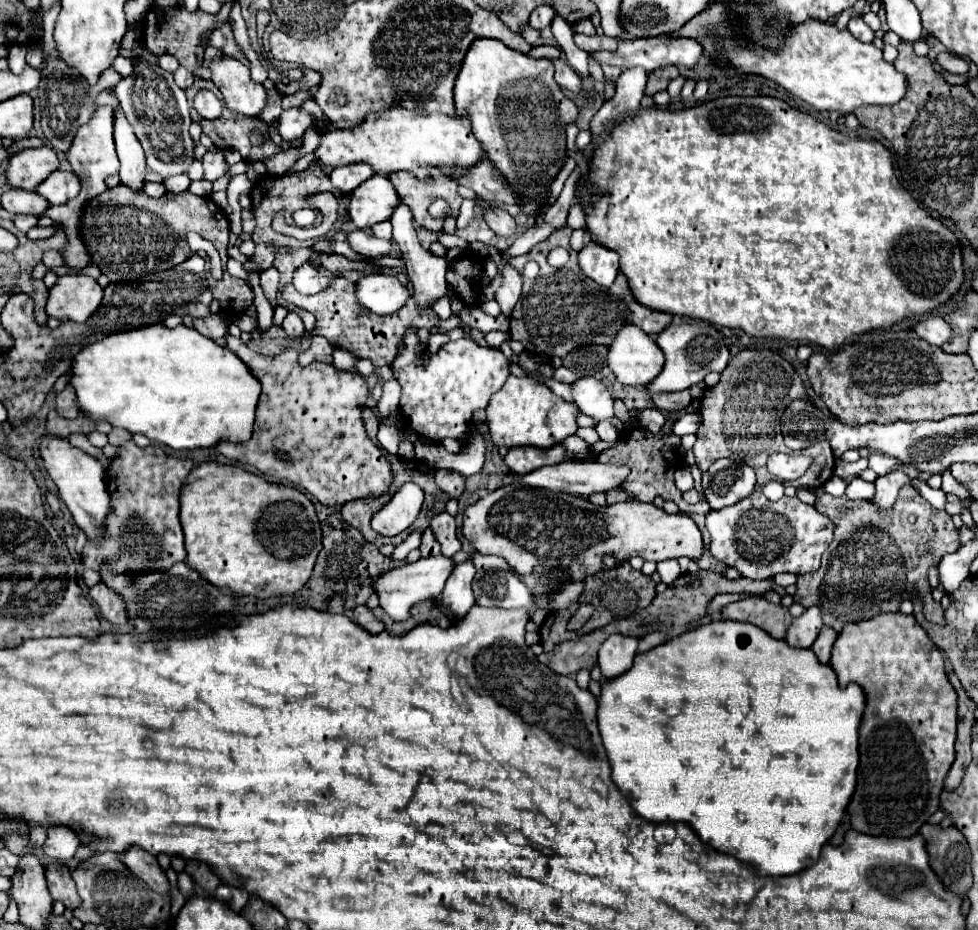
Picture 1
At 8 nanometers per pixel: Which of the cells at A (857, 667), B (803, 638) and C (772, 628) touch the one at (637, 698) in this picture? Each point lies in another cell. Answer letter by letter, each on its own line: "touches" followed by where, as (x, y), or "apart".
A: touches (858, 727)
B: touches (795, 646)
C: touches (770, 635)

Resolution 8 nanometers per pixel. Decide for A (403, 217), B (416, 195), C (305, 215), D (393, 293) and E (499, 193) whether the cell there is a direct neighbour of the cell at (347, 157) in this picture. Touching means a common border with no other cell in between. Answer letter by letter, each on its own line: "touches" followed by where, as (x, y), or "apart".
A: apart
B: touches (408, 171)
C: apart
D: apart
E: touches (471, 167)

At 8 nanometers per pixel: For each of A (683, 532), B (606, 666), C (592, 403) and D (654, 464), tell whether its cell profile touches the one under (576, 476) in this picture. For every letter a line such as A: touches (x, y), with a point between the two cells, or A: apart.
A: touches (550, 490)
B: apart
C: apart
D: touches (618, 464)

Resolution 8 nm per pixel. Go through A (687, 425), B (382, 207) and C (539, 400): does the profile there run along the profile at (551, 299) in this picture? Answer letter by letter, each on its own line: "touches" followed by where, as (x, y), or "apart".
A: apart
B: apart
C: apart

